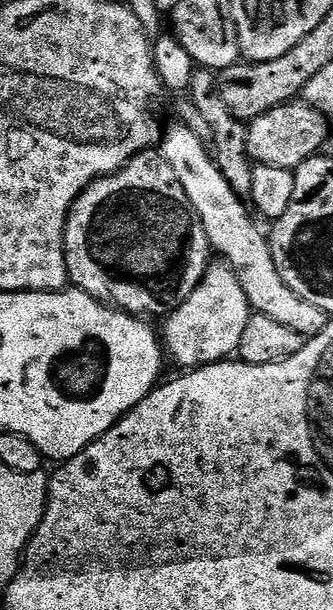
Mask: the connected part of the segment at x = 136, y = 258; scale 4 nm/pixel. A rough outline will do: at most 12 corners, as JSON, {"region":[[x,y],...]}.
{"region":[[156,150],[96,180],[64,231],[68,279],[141,318],[210,263]]}

